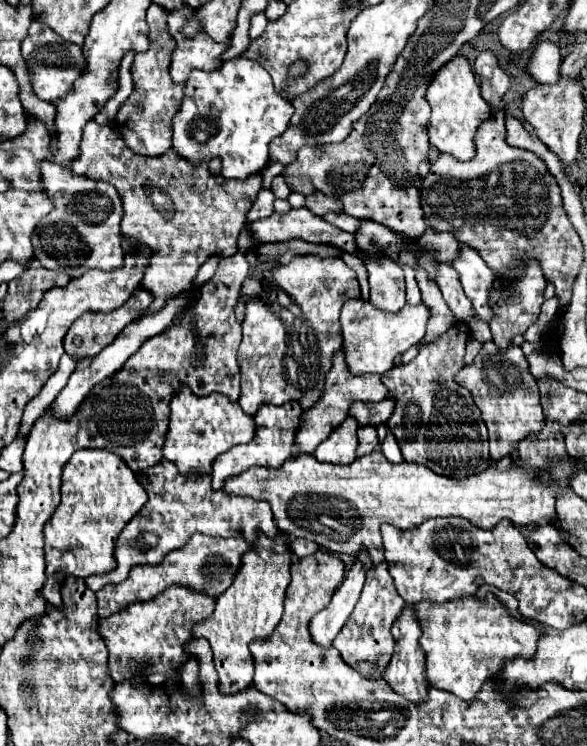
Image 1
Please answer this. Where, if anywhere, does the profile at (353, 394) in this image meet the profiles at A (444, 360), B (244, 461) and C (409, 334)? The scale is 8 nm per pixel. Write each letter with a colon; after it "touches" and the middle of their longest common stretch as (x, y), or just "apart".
A: touches (384, 385)
B: touches (297, 432)
C: touches (351, 371)

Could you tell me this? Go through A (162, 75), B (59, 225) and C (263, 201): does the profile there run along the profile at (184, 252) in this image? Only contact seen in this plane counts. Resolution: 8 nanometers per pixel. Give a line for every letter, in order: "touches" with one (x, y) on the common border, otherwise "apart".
A: touches (132, 149)
B: touches (106, 183)
C: touches (251, 205)

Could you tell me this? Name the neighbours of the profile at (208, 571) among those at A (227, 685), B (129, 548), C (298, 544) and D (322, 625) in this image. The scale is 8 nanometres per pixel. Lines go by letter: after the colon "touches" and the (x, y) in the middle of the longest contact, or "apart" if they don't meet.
A: touches (237, 573)
B: touches (170, 551)
C: apart
D: apart

